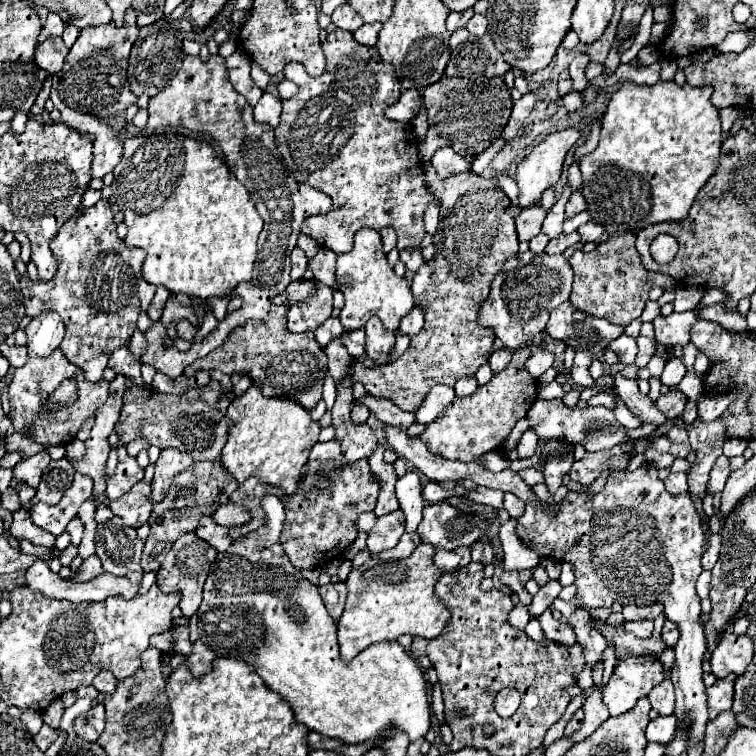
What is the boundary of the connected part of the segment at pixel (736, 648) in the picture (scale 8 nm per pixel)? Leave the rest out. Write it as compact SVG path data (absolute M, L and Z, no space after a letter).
M727 632L711 654L711 672L717 678L723 678L727 674L743 674L745 668L751 664L753 654L755 644L751 638Z

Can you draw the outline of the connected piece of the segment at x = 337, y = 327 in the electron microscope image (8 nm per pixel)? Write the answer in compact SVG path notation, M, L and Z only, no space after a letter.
M329 318L319 330L315 330L315 340L319 342L321 348L325 348L327 342L331 342L331 340L337 338L337 336L341 336L343 332L345 332L345 328L343 328L343 324L339 322L339 318Z

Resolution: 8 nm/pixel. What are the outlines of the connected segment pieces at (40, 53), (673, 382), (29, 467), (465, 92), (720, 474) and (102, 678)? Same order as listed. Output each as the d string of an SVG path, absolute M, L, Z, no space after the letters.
M51 36L35 48L35 62L39 64L39 68L47 70L49 74L55 74L63 68L67 54L69 54L69 48L61 40L61 36Z
M671 358L671 360L665 364L665 370L663 370L663 374L661 374L661 382L673 388L673 386L677 386L677 384L683 380L685 372L687 372L685 364L683 364L679 358Z
M39 452L31 458L25 458L21 460L15 468L13 468L13 482L19 486L19 484L27 484L31 488L37 488L39 486L39 480L41 480L41 474L43 470L47 468L47 464L51 462L49 454L47 452Z
M443 76L443 80L423 90L423 100L429 114L429 132L419 154L423 160L429 160L433 152L443 146L449 146L467 158L479 156L501 136L513 106L511 90L505 86L501 76L481 76L479 80Z
M719 456L719 460L715 462L715 466L711 468L711 474L709 474L709 484L707 484L707 494L717 494L717 492L723 492L725 488L725 482L729 478L731 470L729 470L729 458L725 456Z
M101 672L101 674L93 680L93 686L95 686L101 694L109 694L109 692L115 690L117 678L115 678L111 672Z

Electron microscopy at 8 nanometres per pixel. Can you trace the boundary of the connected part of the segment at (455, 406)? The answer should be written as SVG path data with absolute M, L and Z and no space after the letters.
M529 348L517 350L511 364L495 374L485 386L479 386L471 396L455 398L453 404L419 436L431 454L459 462L477 462L483 454L497 450L513 426L525 418L527 410L537 398L537 380L527 372L525 362L533 352Z

